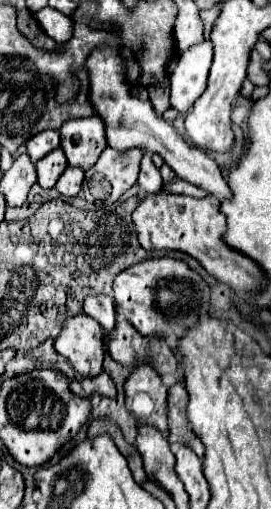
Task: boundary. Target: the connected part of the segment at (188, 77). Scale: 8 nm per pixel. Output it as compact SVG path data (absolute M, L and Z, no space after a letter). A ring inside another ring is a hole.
M205 40L189 48L189 54L183 54L179 70L171 74L171 106L179 112L187 112L195 100L205 92L207 76L213 60L213 44Z

